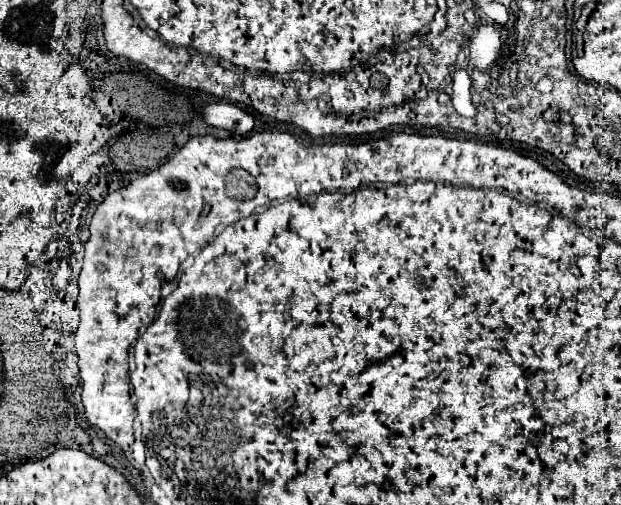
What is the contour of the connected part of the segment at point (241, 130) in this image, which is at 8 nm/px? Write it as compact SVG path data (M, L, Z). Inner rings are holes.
M210 102L202 108L200 114L208 126L228 130L230 134L236 134L236 136L250 134L254 126L254 118L248 112L228 102Z

